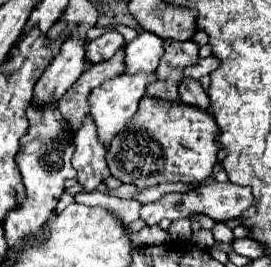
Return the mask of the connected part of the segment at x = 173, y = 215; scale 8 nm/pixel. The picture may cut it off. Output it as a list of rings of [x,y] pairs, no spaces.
[[[210,182],[210,184],[198,184],[196,188],[184,192],[184,194],[164,194],[158,202],[152,204],[144,204],[140,208],[140,220],[146,222],[146,226],[154,226],[160,220],[168,218],[168,220],[180,220],[180,218],[192,218],[196,214],[204,214],[210,216],[212,220],[224,222],[230,218],[238,218],[244,210],[248,210],[252,206],[252,192],[250,188],[244,186],[236,186],[232,182]]]

